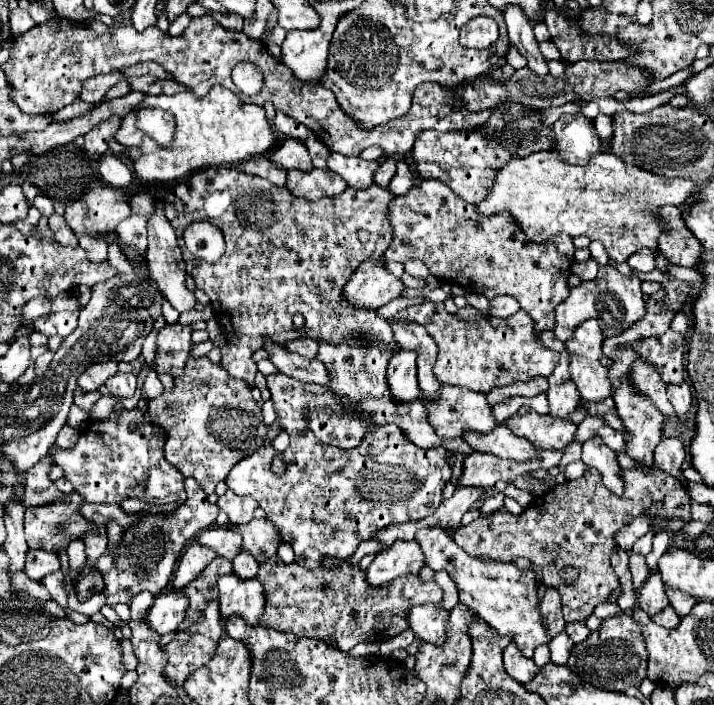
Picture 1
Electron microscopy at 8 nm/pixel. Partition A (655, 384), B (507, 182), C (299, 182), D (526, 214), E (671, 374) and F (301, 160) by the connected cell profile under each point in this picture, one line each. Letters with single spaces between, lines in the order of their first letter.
A
B D
C
E
F

